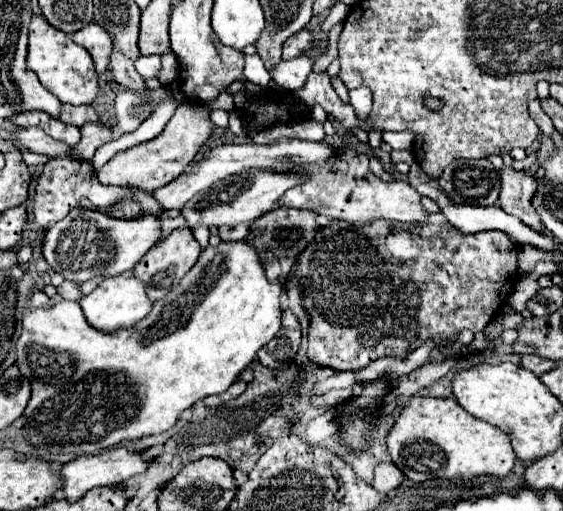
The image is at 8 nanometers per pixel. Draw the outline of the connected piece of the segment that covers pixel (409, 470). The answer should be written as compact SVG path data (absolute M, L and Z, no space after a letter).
M412 397L386 437L392 463L414 483L426 479L472 479L478 475L506 477L516 461L510 439L490 423L472 417L454 399Z

